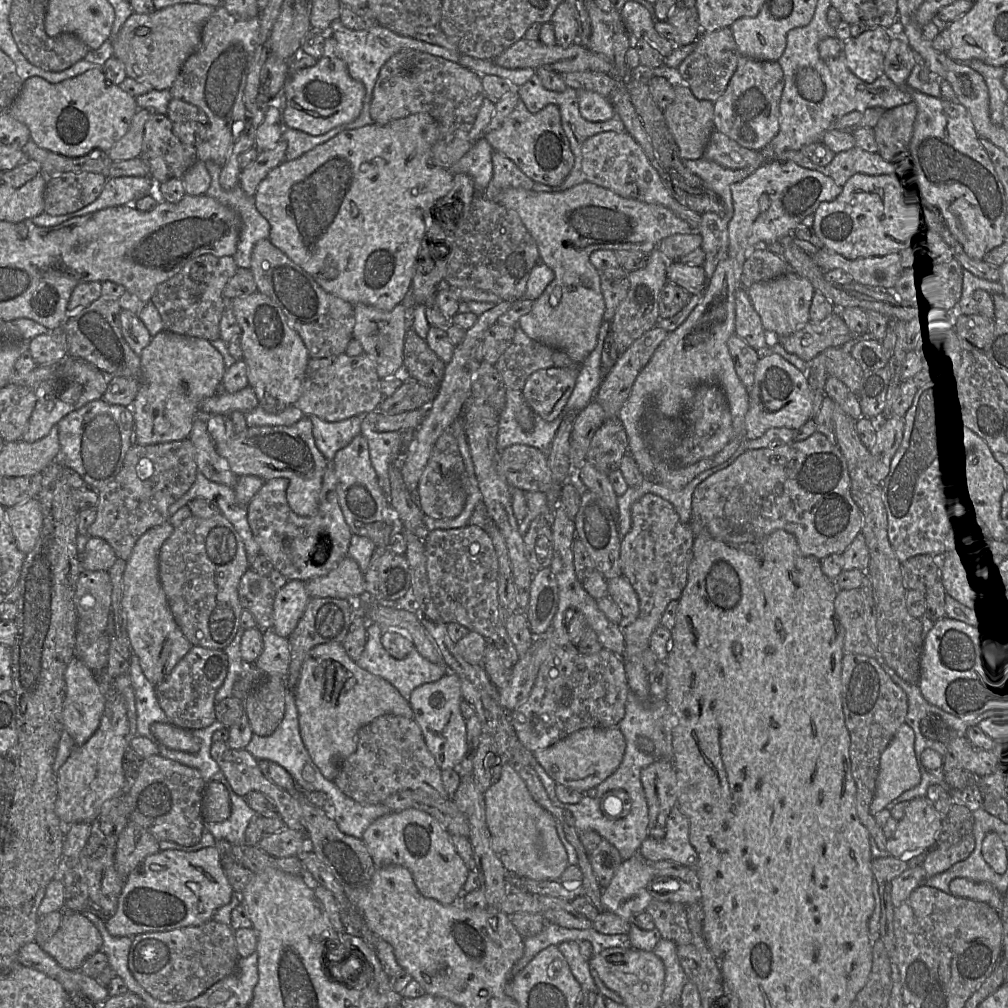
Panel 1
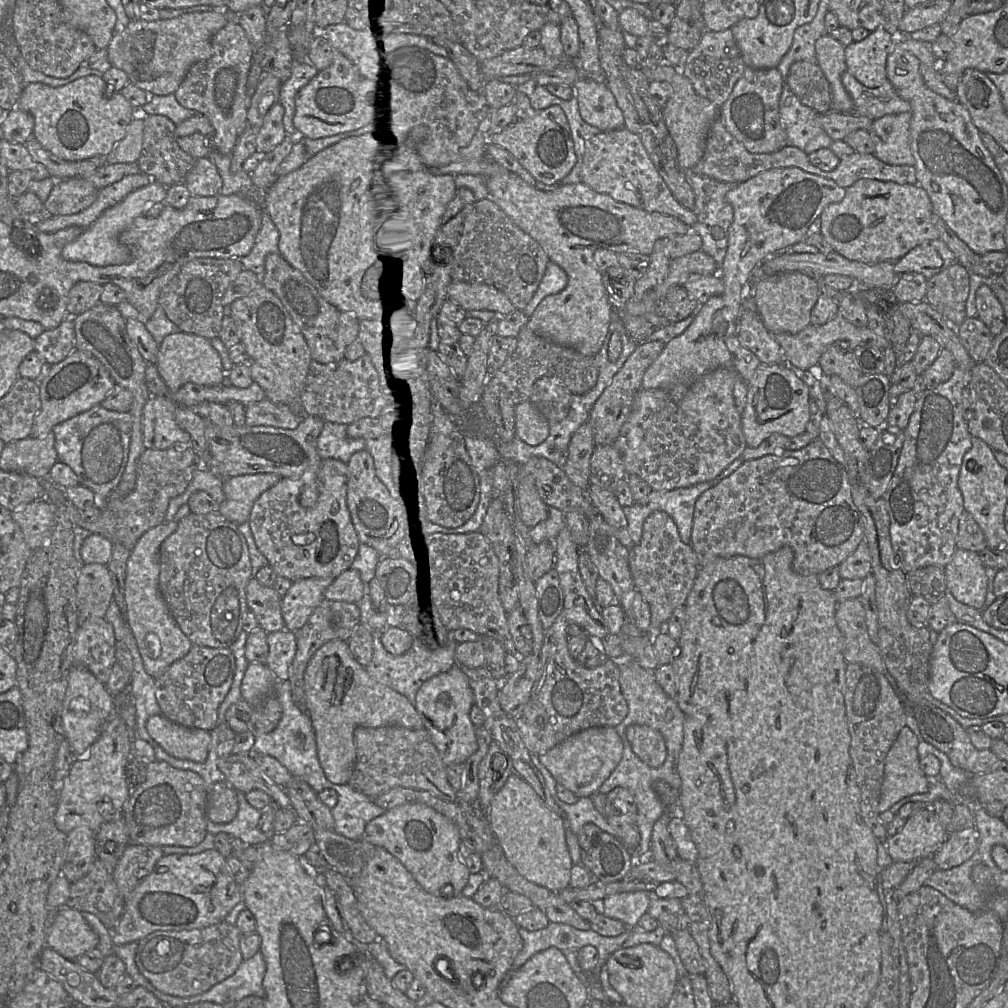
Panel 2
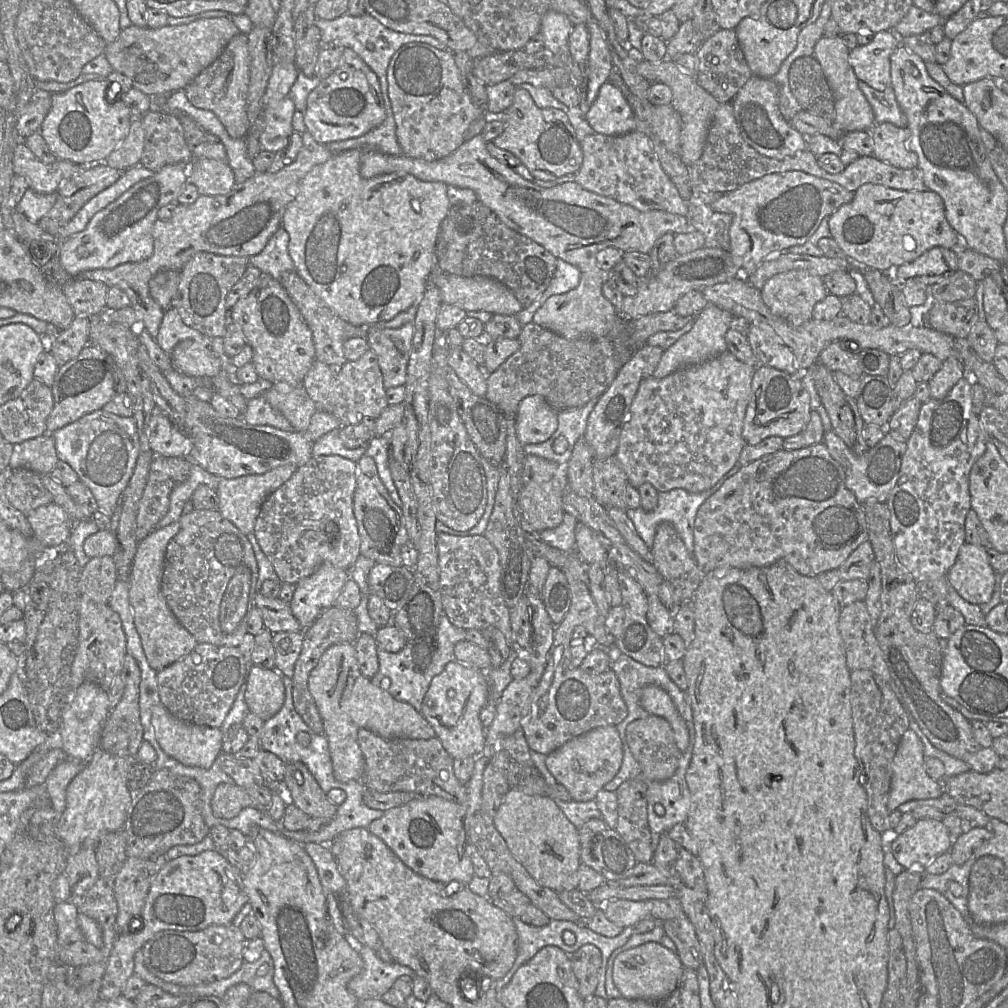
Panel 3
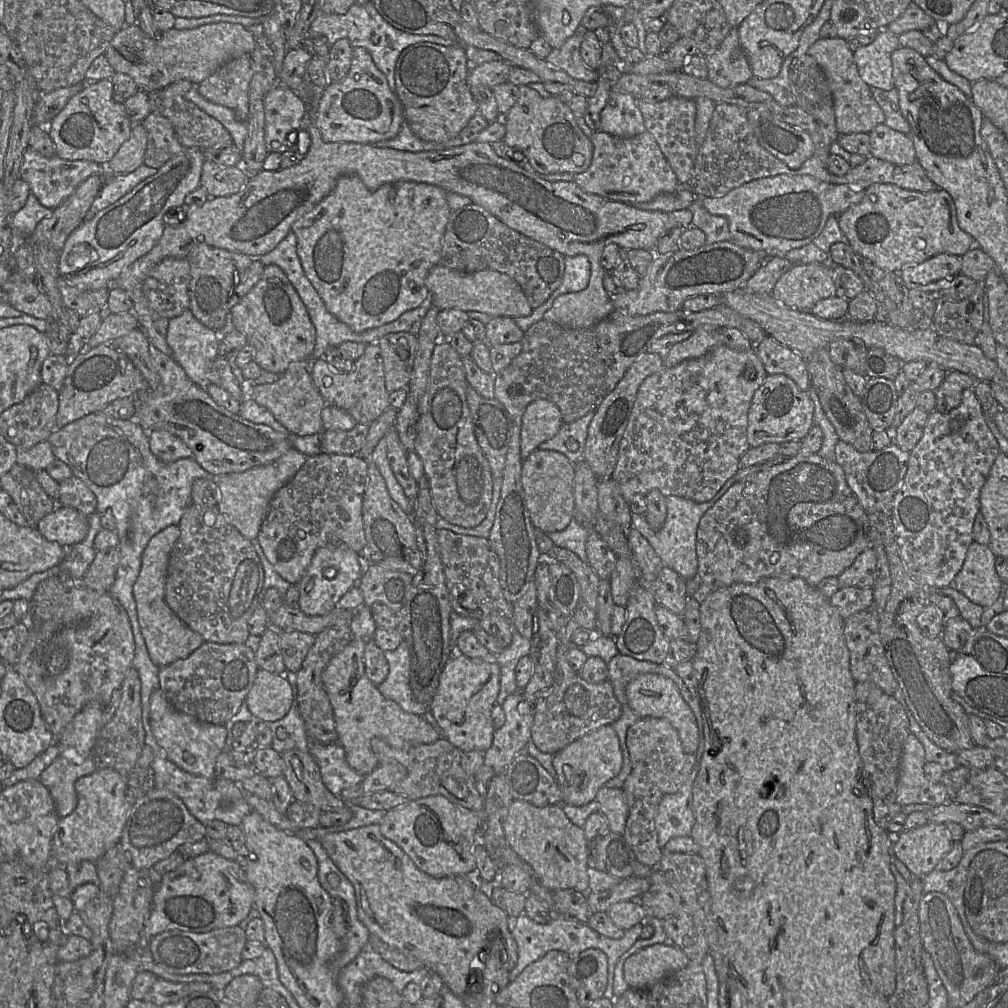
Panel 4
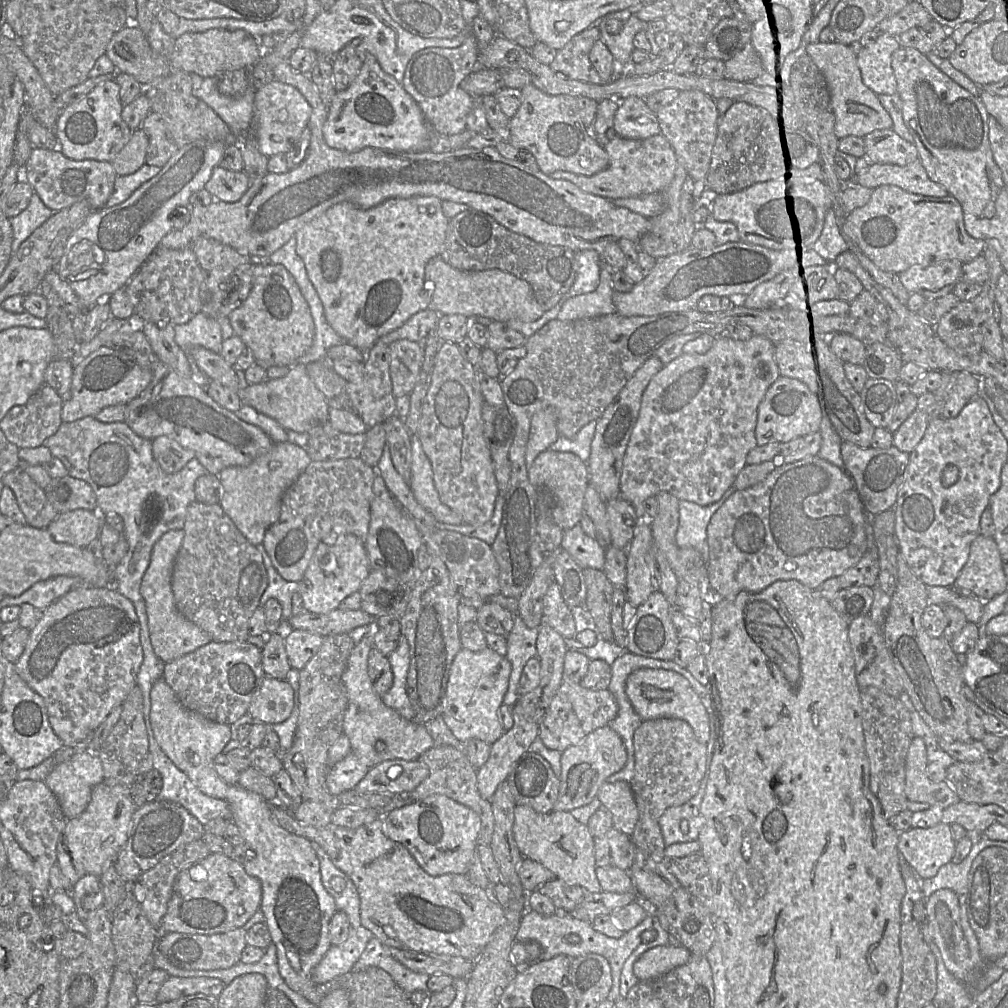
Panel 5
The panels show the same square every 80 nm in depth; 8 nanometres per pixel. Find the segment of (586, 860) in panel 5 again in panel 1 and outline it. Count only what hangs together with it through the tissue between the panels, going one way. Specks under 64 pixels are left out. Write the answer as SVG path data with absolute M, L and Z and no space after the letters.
M509 763L503 765L499 780L484 792L486 822L494 853L510 875L539 881L558 881L569 866L568 856L556 829L555 817L531 796L524 780Z

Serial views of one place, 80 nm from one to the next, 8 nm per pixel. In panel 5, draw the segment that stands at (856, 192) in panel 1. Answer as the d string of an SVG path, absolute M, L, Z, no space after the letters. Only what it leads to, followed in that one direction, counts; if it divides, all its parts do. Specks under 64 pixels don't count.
M889 184L874 188L867 204L846 215L844 238L845 232L877 267L897 274L912 266L929 266L944 260L956 259L966 263L983 254L987 244L985 240L973 238L967 233L961 204L953 196L925 196Z

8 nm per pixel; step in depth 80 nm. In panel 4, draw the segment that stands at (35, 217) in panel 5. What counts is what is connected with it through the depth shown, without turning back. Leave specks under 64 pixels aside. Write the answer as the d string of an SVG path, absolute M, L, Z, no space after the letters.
M30 192L25 205L10 216L16 244L17 241L27 239L35 230L37 224L45 217L49 217L53 209L43 206L36 196Z

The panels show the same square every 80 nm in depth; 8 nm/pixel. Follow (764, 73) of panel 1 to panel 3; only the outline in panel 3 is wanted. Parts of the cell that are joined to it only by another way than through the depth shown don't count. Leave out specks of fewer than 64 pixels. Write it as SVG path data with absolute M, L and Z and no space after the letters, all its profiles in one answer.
M755 75L742 86L731 101L736 123L744 141L761 155L783 159L805 150L806 136L787 122L778 105L779 89L771 78Z

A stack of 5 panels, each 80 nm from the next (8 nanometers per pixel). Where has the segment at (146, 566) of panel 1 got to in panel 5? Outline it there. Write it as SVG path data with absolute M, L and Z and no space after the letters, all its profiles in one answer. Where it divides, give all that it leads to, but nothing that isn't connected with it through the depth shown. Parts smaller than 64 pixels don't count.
M170 530L155 543L150 563L145 571L140 593L144 599L148 617L150 640L156 656L165 664L191 653L212 641L210 635L196 624L187 620L177 609L173 591L172 575L174 561L182 545L184 530Z

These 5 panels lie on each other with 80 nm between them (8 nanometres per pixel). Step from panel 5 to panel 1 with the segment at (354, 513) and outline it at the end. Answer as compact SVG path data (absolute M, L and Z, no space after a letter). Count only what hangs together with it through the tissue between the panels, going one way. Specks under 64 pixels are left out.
M330 463L323 476L319 507L315 515L302 517L289 506L286 491L289 480L266 481L247 505L247 520L252 535L264 554L288 580L308 581L327 575L348 556L352 532L341 510L337 493L337 476Z

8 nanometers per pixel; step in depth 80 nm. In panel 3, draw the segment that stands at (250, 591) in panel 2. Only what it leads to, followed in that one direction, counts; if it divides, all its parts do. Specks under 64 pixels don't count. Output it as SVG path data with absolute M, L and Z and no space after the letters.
M261 592L254 597L254 607L262 614L264 627L273 634L278 632L303 632L300 622L293 615L290 605L280 598L269 598Z

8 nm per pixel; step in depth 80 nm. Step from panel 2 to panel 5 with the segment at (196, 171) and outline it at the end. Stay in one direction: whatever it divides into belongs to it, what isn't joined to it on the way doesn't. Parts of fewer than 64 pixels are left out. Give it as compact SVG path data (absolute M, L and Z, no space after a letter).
M217 166L205 189L215 200L234 203L243 197L250 184L251 180L244 171L231 171Z

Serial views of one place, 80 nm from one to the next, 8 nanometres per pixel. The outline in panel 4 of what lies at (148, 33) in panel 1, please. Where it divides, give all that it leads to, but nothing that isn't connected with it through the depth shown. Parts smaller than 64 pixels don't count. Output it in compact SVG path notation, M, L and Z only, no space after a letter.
M219 22L194 29L172 28L159 39L146 35L136 25L124 25L110 41L105 56L117 73L129 75L140 91L150 93L173 82L187 80L199 84L228 61L250 55L255 48L253 35L242 25Z

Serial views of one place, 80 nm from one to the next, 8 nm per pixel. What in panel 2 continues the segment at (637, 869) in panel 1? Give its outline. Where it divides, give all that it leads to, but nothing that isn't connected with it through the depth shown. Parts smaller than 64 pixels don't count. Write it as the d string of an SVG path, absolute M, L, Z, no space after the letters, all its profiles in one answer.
M645 891L614 894L600 902L599 909L607 917L618 920L627 928L638 925L641 916L648 912L650 896Z

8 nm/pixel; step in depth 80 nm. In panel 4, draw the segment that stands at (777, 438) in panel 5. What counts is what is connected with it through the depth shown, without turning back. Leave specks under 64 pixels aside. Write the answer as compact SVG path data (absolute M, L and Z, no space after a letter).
M768 374L756 390L748 412L747 442L750 447L766 443L801 441L814 423L814 403L797 384L782 374Z

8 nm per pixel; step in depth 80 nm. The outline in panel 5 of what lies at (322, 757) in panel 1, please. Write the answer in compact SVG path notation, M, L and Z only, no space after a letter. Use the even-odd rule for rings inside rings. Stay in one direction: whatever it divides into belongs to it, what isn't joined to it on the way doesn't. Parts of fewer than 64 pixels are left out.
M374 632L366 635L355 644L347 661L346 669L342 675L342 681L348 693L348 706L344 715L343 734L351 744L352 752L361 763L372 768L383 761L402 759L415 760L426 750L434 746L434 741L428 733L425 725L415 723L403 718L398 712L386 706L373 688L368 676L368 655L374 647ZM383 741L386 749L383 752L375 750L375 743Z

